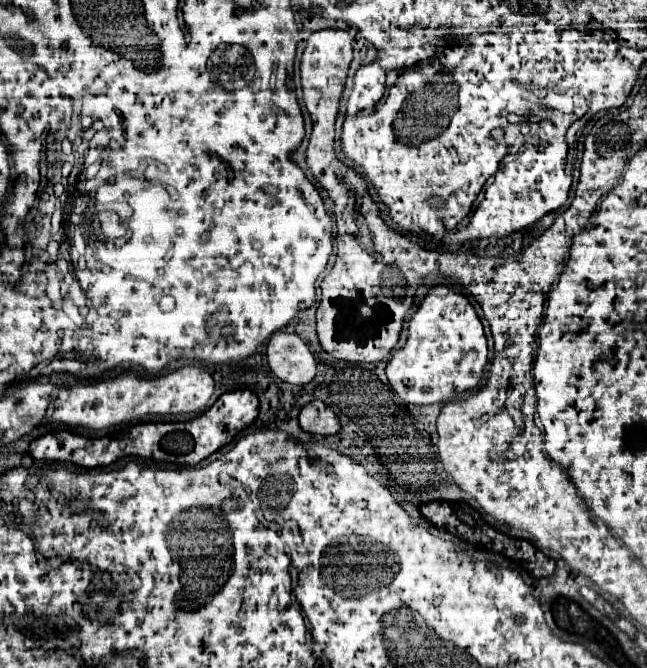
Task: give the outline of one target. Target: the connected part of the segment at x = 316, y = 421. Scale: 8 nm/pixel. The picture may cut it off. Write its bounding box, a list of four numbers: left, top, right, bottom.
[300,400,340,436]

